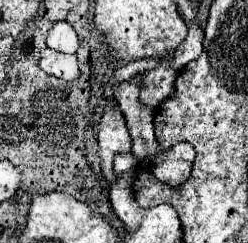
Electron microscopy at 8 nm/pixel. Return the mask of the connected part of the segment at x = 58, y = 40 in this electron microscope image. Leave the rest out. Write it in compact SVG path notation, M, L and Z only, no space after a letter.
M57 21L47 33L47 47L59 53L75 53L79 47L75 29L67 21Z

